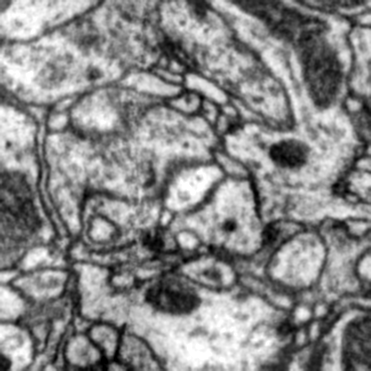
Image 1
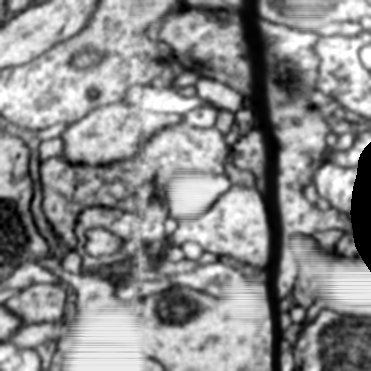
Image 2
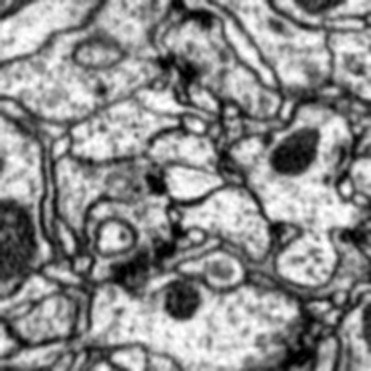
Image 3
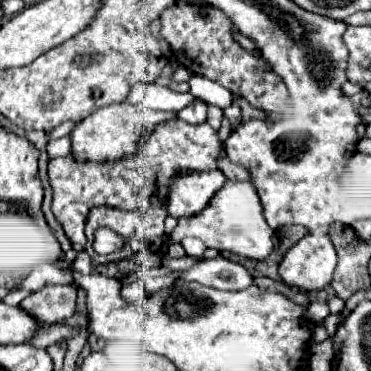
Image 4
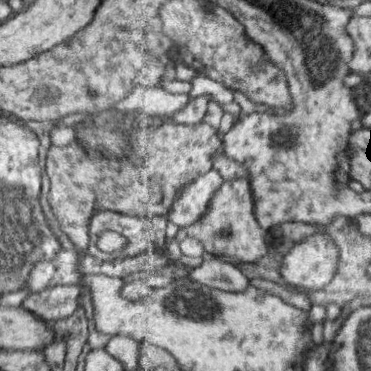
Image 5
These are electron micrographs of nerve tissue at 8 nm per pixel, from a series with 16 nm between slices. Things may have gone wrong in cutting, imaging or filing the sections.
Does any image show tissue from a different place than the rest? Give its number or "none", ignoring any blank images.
none

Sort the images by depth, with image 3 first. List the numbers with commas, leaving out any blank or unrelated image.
3, 2, 4, 1, 5

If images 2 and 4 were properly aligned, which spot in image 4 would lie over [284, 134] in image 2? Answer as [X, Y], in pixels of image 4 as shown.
[318, 124]

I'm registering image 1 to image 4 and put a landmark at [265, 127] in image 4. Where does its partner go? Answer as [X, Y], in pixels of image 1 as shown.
[264, 132]

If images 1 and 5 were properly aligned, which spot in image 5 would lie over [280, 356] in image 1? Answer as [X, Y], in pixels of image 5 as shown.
[301, 355]

